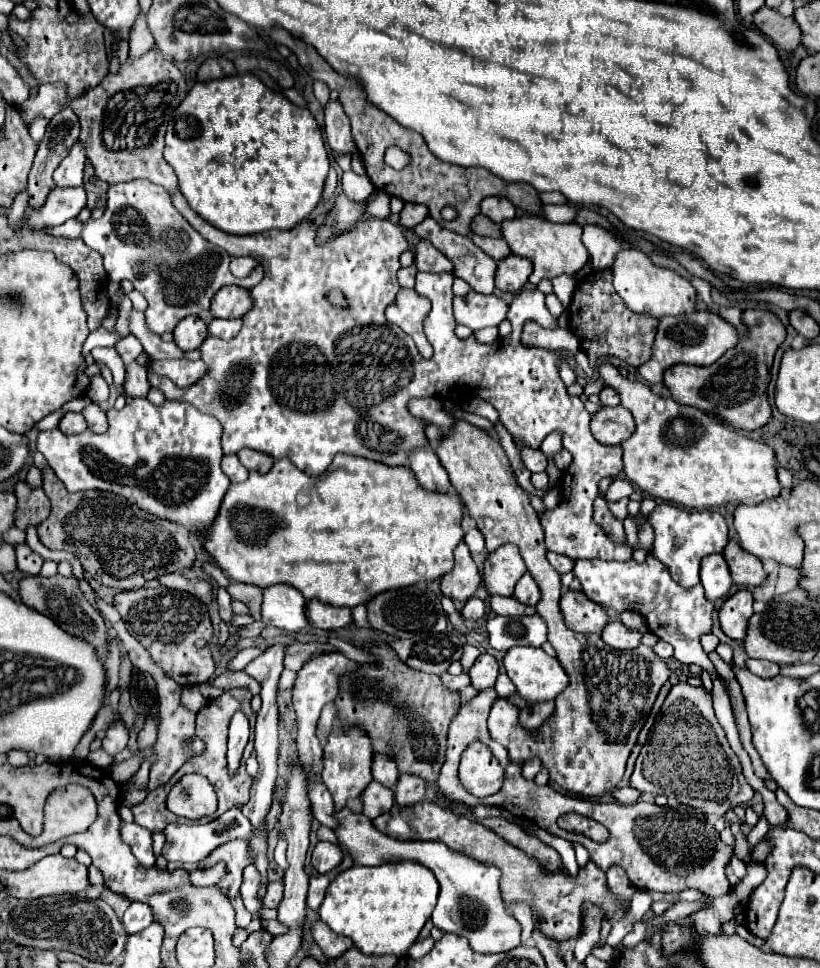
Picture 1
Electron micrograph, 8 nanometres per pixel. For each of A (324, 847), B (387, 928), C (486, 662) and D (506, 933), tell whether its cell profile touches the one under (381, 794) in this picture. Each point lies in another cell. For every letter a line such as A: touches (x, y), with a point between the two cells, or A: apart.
A: apart
B: apart
C: apart
D: touches (366, 816)

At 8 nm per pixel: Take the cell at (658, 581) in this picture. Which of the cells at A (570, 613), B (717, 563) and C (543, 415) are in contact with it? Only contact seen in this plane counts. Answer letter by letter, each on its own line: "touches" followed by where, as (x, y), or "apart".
A: touches (593, 600)
B: touches (704, 593)
C: touches (603, 559)

